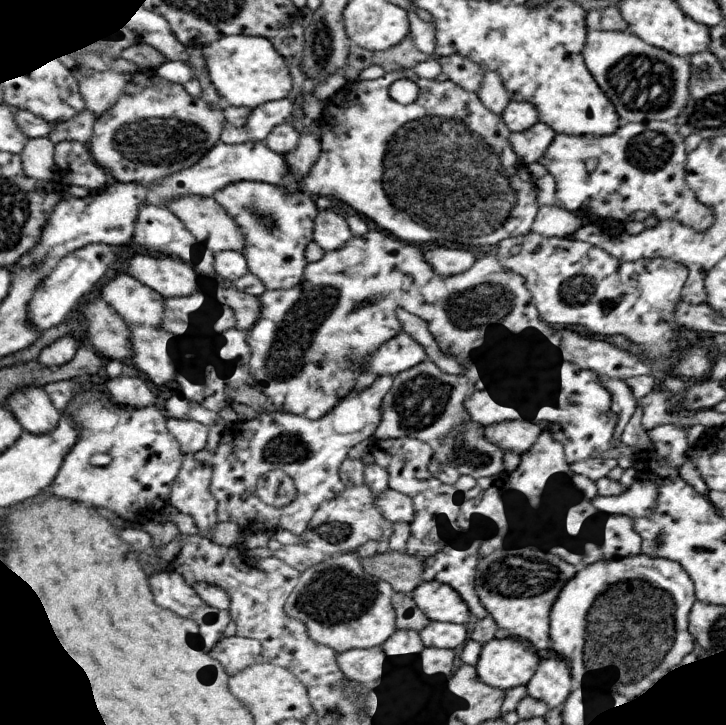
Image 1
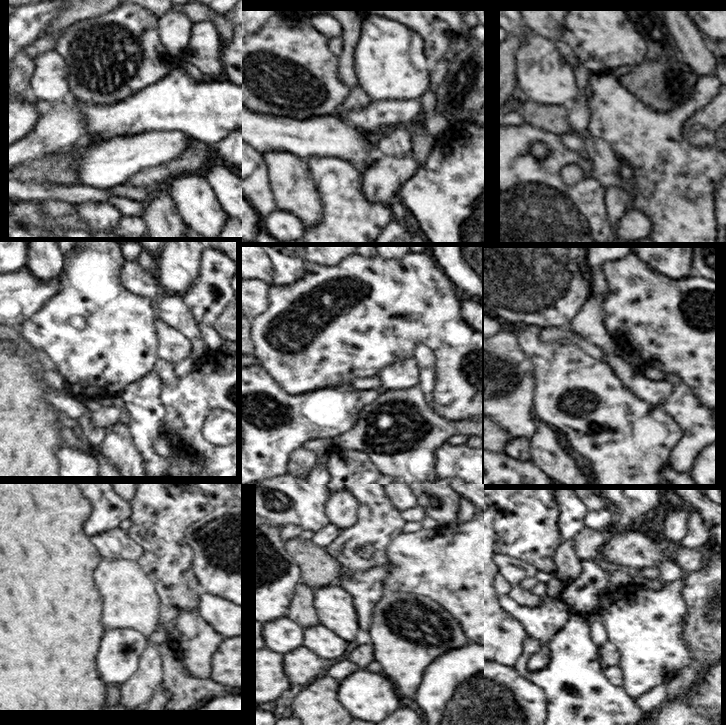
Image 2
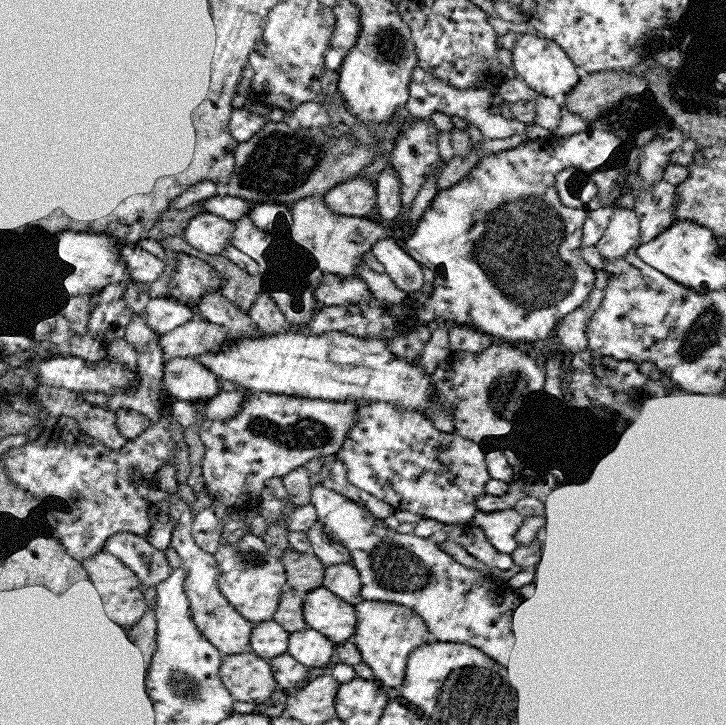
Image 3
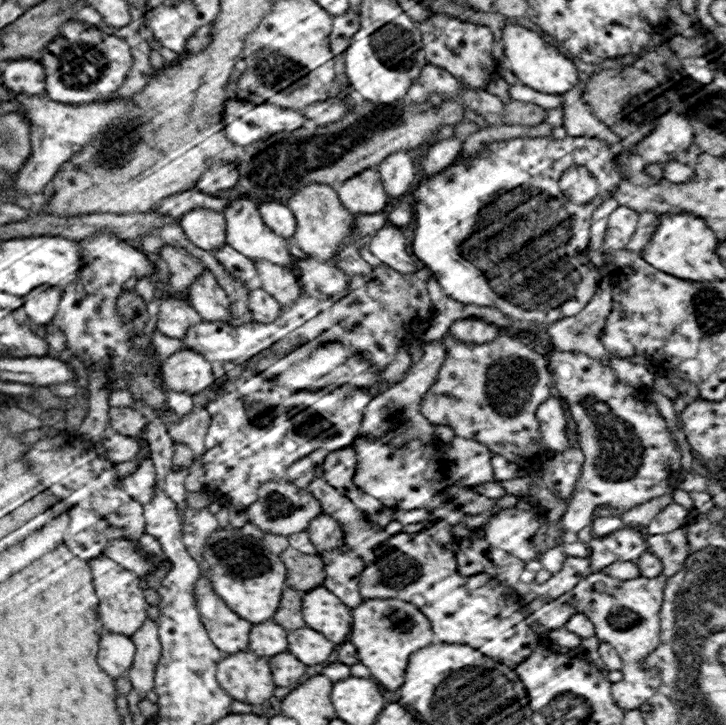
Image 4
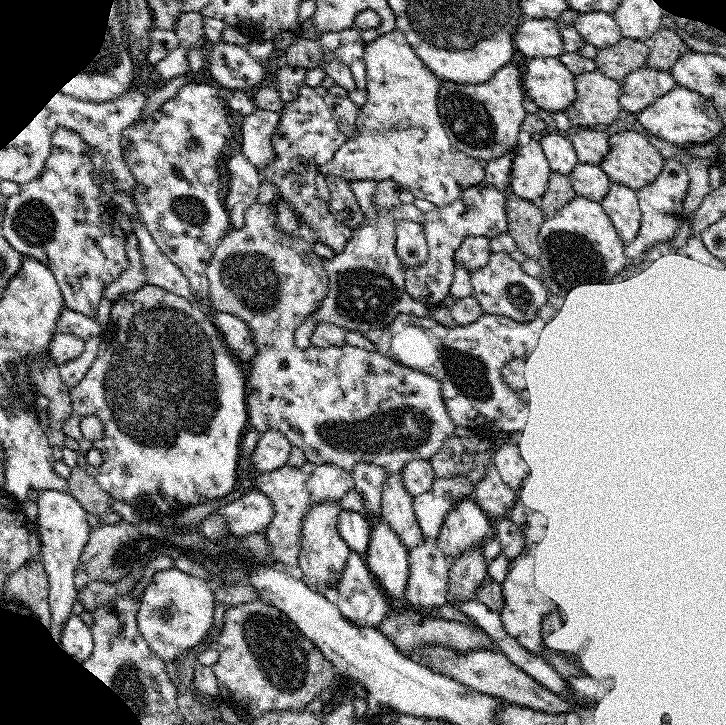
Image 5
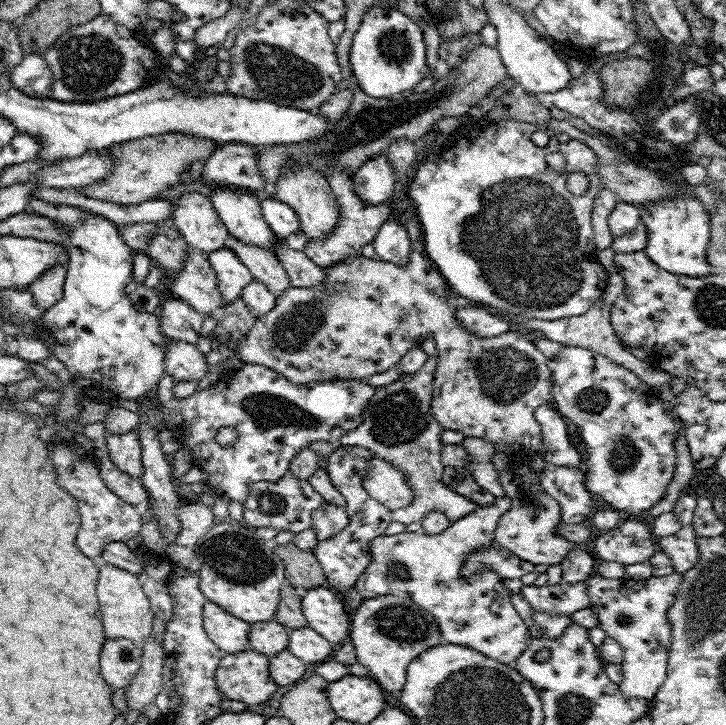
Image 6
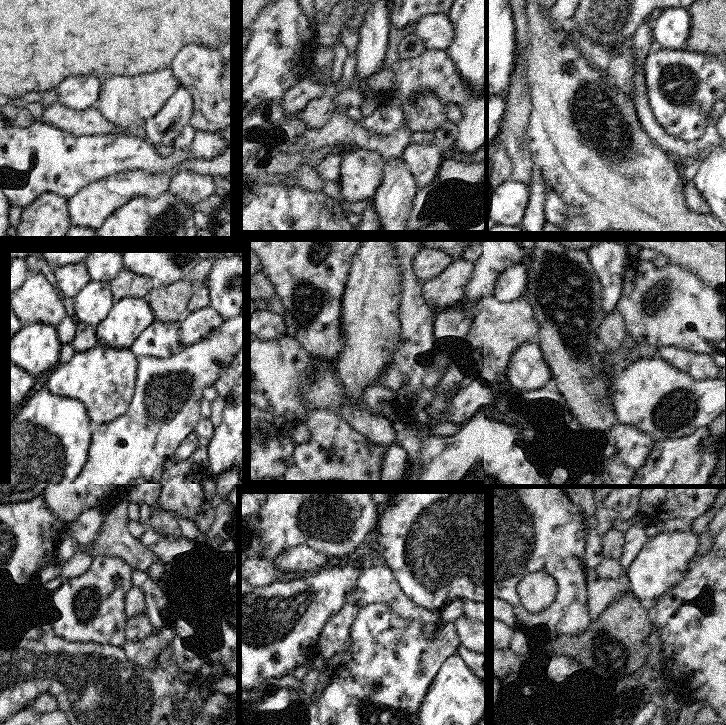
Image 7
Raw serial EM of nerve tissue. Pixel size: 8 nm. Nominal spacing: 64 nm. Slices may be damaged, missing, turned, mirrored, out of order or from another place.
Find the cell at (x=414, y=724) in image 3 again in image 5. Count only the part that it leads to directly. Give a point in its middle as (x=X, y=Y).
(x=535, y=37)

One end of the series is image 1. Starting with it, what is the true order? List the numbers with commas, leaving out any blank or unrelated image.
1, 2, 5, 6, 4, 7, 3

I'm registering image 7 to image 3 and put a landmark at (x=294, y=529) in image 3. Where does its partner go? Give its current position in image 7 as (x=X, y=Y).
(x=212, y=294)

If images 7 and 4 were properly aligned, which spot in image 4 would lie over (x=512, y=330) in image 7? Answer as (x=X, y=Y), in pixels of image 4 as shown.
(x=322, y=214)

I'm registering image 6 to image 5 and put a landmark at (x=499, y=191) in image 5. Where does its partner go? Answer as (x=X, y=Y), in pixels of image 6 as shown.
(x=340, y=580)

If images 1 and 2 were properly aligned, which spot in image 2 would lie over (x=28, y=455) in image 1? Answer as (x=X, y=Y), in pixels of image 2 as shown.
(x=15, y=286)

